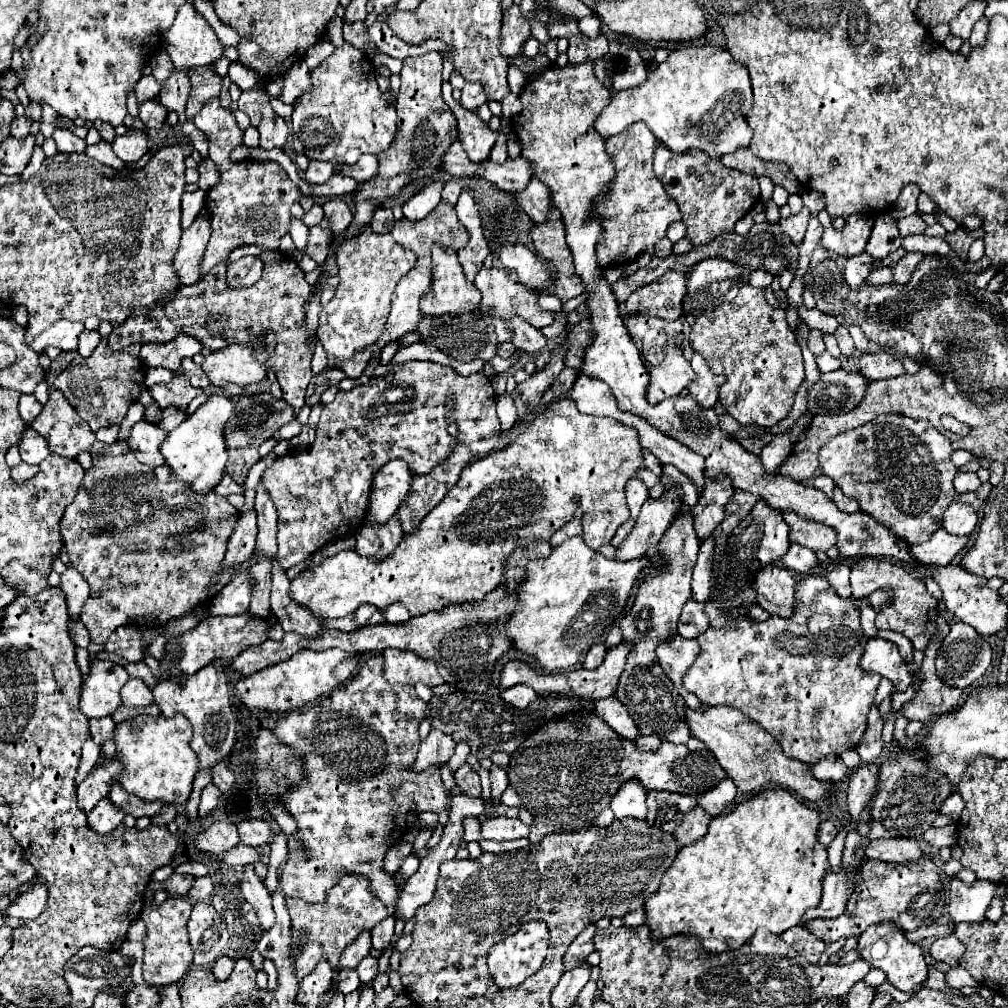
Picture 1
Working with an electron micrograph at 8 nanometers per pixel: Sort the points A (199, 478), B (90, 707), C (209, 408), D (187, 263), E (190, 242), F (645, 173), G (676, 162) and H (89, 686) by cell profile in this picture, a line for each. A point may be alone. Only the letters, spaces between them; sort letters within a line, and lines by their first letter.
A C
B H
D E
F
G

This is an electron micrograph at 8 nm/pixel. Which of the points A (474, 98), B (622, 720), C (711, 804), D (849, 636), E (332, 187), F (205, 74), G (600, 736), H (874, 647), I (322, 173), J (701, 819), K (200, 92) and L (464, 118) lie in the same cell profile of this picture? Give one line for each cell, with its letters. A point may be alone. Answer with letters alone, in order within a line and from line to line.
A
B
C
D
E
F K
G
H
I
J
L

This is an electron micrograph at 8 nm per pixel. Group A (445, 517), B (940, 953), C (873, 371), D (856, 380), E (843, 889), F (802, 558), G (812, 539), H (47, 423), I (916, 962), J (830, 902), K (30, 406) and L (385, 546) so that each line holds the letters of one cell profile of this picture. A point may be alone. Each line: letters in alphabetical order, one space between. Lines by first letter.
A
B
C
D
E J
F
G
H
I
K
L

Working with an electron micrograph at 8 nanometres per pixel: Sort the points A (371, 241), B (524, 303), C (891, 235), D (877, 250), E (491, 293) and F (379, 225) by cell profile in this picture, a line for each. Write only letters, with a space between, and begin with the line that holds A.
A
B E
C D
F

